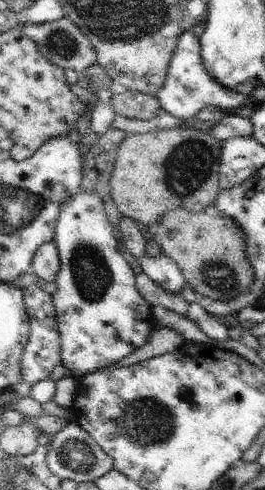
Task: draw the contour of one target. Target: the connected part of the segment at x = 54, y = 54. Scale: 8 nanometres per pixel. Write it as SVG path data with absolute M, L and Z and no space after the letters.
M68 17L41 25L27 23L21 27L21 31L35 41L39 53L63 70L69 68L80 74L97 62L96 49Z

